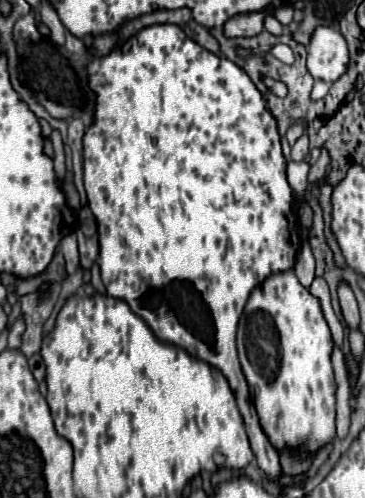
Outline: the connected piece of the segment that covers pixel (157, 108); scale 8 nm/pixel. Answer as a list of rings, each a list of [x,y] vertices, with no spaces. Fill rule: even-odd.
[[[154,24],[154,26],[142,28],[134,36],[134,44],[130,46],[128,56],[94,58],[92,62],[88,62],[86,72],[88,72],[88,86],[96,94],[96,108],[94,108],[94,124],[84,134],[84,186],[86,186],[86,194],[88,194],[88,204],[96,216],[96,222],[98,222],[98,236],[100,236],[100,260],[98,260],[98,264],[100,264],[102,282],[106,286],[106,294],[126,302],[131,311],[150,326],[150,330],[156,334],[156,338],[160,338],[162,342],[170,340],[170,344],[184,348],[190,356],[208,362],[210,366],[218,368],[226,376],[226,380],[230,382],[230,388],[236,394],[236,402],[238,402],[240,414],[244,418],[244,426],[246,426],[246,434],[248,434],[254,458],[256,458],[258,466],[266,472],[266,476],[272,482],[278,482],[278,478],[282,476],[280,458],[278,458],[276,448],[268,442],[266,434],[260,428],[254,404],[250,400],[248,384],[246,384],[246,378],[244,378],[240,362],[238,362],[236,346],[238,320],[240,320],[240,314],[244,310],[244,304],[246,304],[250,292],[260,282],[264,282],[264,278],[268,278],[270,274],[294,268],[298,242],[300,242],[298,238],[292,236],[290,222],[286,218],[286,214],[292,210],[294,194],[292,194],[292,188],[286,180],[286,158],[284,158],[282,148],[280,148],[280,134],[278,134],[276,118],[268,110],[268,104],[266,104],[266,98],[262,96],[262,92],[254,86],[250,76],[240,66],[236,66],[228,58],[224,58],[224,56],[220,58],[220,56],[208,52],[206,48],[202,48],[200,44],[188,40],[188,36],[184,34],[184,30],[178,24]],[[146,290],[148,290],[148,298],[142,298],[142,294]],[[140,298],[142,298],[142,304],[146,302],[146,304],[150,304],[150,308],[160,308],[160,310],[150,310],[141,306]]]

